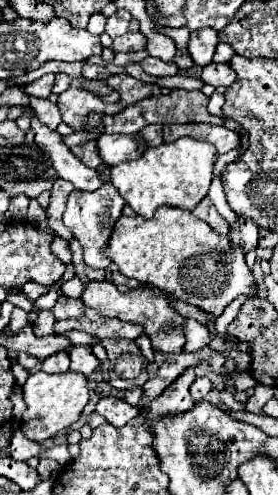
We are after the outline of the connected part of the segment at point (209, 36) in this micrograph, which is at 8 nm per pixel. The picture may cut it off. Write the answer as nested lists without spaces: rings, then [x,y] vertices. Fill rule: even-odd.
[[[197,29],[197,31],[191,31],[191,37],[187,41],[187,49],[189,49],[189,55],[193,57],[193,61],[201,67],[209,65],[211,59],[213,59],[213,53],[217,49],[217,43],[219,43],[219,37],[217,37],[217,31],[213,29]]]

